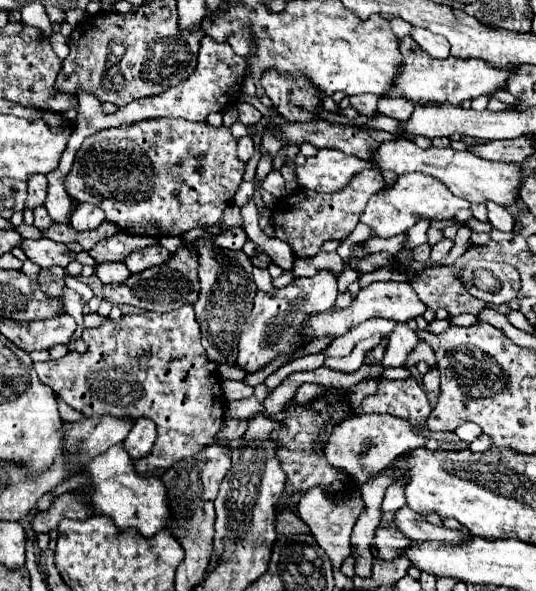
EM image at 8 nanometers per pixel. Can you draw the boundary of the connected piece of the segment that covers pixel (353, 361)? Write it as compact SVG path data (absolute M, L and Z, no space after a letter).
M374 334L372 337L363 339L356 344L351 354L345 357L328 357L324 366L331 369L351 373L360 368L369 350L382 343L383 335Z

